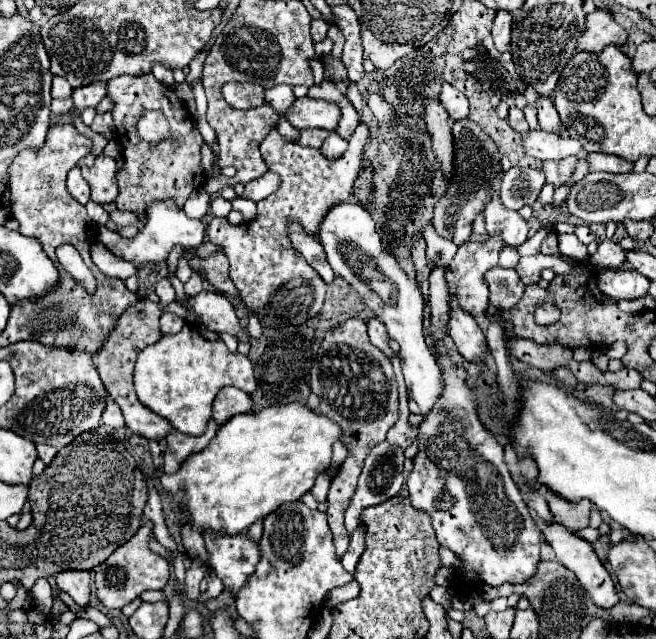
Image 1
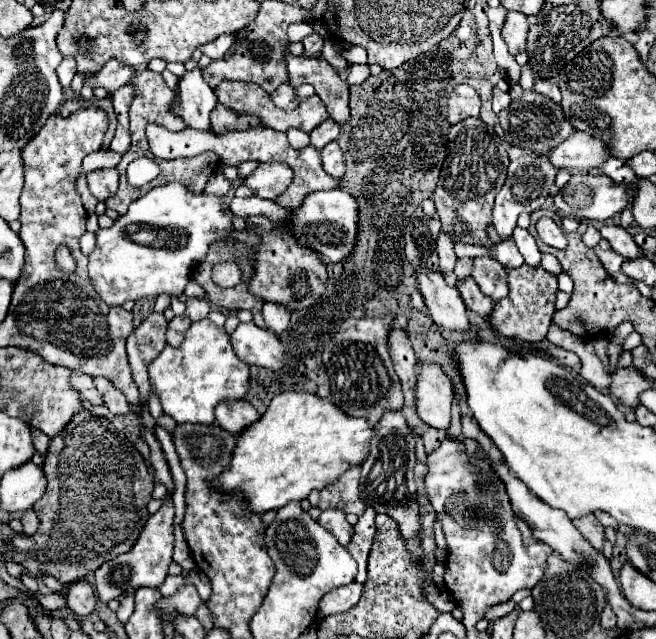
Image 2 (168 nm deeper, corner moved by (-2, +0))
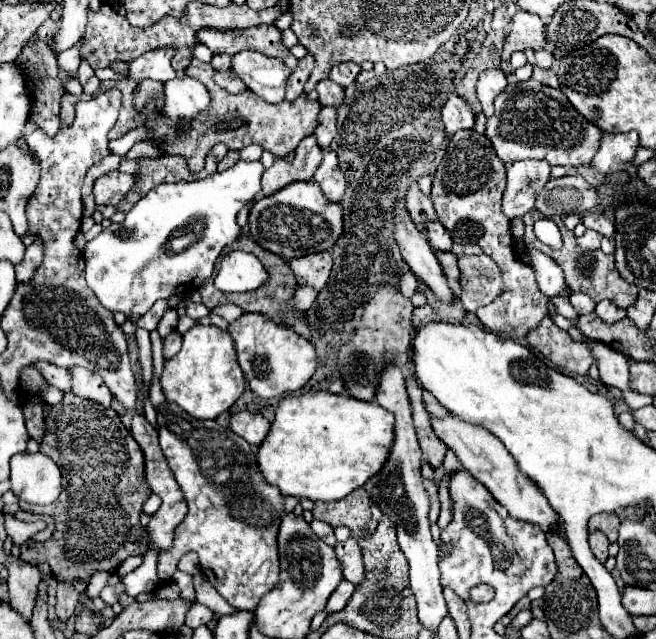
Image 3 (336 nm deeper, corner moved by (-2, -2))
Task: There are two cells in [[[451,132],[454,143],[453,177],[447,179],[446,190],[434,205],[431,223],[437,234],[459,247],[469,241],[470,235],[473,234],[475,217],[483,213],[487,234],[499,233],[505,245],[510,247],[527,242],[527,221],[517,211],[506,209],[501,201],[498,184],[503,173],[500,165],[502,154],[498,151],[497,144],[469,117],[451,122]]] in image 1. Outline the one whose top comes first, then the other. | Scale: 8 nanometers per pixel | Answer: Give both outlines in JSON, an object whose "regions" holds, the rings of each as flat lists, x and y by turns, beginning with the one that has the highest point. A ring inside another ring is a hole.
{"regions":[[[469,117,451,122,451,132,454,143,453,177,447,179,446,190,434,205,431,223,438,235,459,247,469,241,475,217,484,212,491,201,491,192,500,184,502,154,487,132]],[[499,189,491,192,491,201,484,209,487,234,499,233,505,245,517,247,528,240,529,228,527,221,517,211,506,209,502,204]]]}

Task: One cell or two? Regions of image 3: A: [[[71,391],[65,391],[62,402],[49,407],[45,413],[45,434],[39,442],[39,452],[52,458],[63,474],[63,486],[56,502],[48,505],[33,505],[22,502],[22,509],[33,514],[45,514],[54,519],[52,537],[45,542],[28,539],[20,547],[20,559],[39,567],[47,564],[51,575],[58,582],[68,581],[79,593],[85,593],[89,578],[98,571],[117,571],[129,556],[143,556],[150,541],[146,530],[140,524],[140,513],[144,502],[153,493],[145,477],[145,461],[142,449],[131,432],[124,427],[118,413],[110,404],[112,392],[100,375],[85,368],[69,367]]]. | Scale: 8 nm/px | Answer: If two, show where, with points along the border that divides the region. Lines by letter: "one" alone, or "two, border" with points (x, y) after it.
A: two, border (71, 391), (81, 397), (98, 401), (109, 407)

